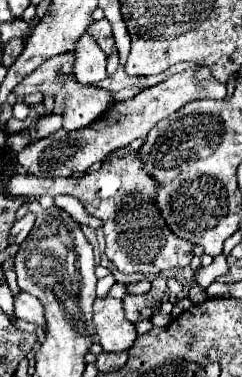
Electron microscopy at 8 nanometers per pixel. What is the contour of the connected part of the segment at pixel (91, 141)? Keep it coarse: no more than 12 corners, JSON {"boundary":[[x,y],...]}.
{"boundary":[[196,65],[76,133],[60,129],[16,159],[36,177],[80,175],[196,99],[224,99]]}

